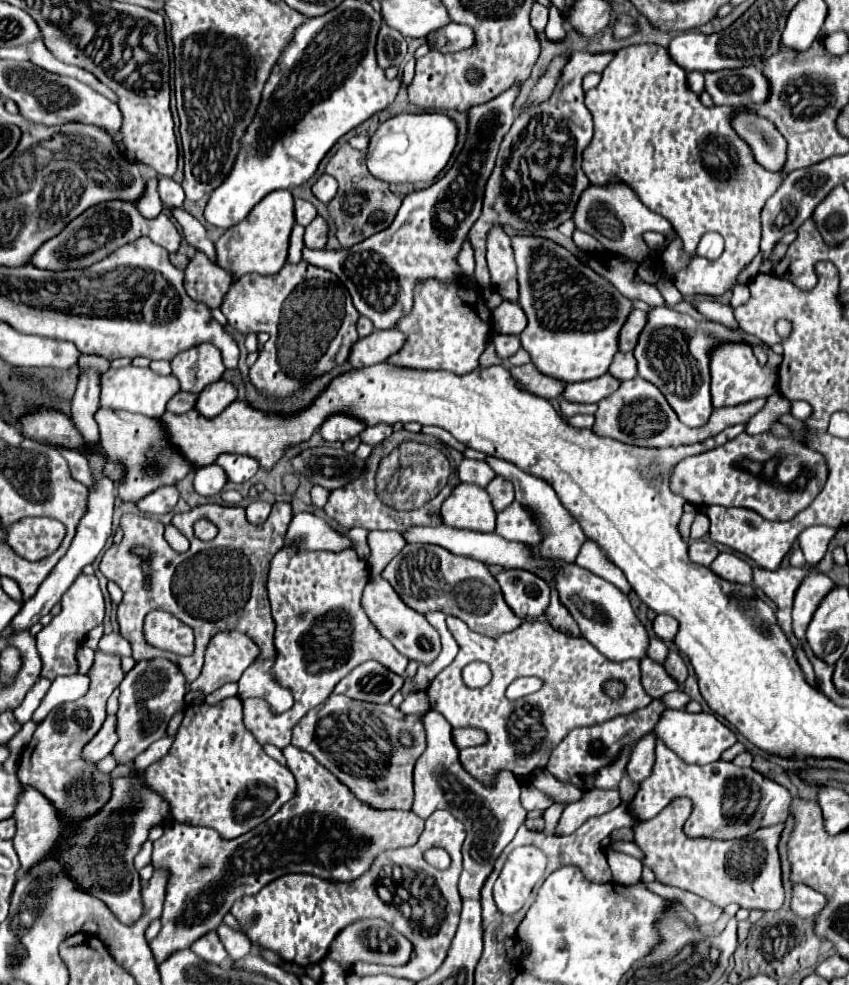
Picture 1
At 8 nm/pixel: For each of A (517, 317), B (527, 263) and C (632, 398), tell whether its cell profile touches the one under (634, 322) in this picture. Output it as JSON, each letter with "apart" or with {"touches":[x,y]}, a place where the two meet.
{"A":"apart","B":{"touches":[620,328]},"C":"apart"}

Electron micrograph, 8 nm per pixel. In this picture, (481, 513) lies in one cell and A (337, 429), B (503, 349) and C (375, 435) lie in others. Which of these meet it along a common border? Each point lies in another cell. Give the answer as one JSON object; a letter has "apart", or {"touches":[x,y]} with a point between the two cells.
{"A":"apart","B":"apart","C":"apart"}

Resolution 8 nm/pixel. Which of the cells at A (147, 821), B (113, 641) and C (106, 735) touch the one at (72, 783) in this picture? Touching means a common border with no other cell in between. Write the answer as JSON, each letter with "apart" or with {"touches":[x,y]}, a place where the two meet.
{"A":{"touches":[45,796]},"B":{"touches":[109,654]},"C":{"touches":[90,740]}}

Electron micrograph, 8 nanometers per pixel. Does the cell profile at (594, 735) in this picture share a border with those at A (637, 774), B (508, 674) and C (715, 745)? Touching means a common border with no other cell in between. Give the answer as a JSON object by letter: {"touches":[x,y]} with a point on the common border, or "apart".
{"A":{"touches":[642,736]},"B":{"touches":[591,725]},"C":{"touches":[658,719]}}

